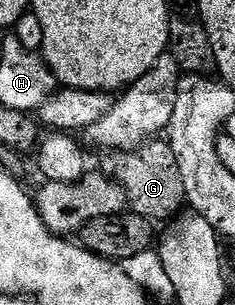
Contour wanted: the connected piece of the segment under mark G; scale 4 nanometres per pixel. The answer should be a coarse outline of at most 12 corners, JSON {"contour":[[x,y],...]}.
{"contour":[[169,143],[108,152],[102,174],[130,210],[172,220],[186,190]]}

